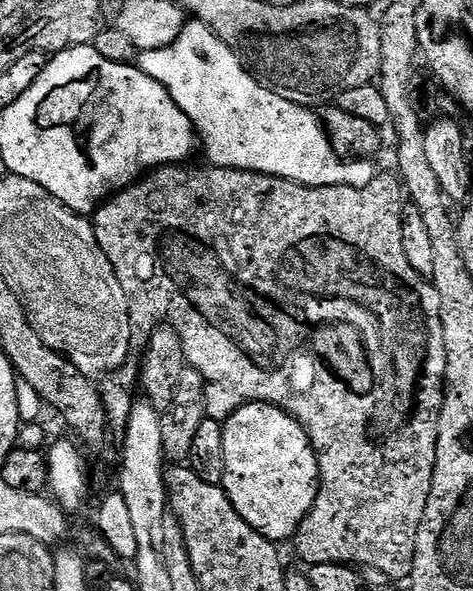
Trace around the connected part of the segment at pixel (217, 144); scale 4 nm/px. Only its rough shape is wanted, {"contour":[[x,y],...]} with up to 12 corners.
{"contour":[[185,22],[138,66],[179,100],[213,167],[365,187],[321,116]]}

